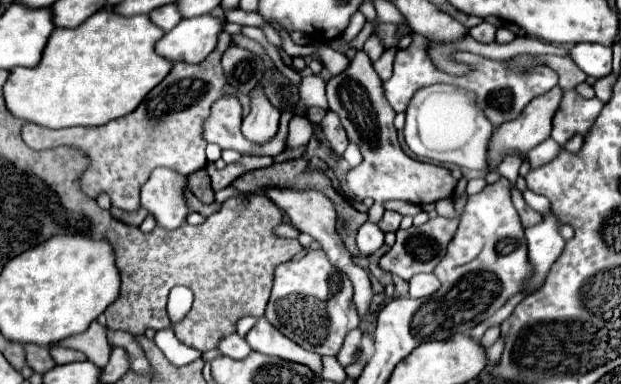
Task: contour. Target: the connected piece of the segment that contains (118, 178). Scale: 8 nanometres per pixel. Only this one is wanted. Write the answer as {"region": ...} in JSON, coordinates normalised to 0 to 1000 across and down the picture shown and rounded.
{"region":[[[354,86],[348,128],[325,164],[319,164],[319,169],[280,164],[274,190],[264,201],[264,211],[254,216],[232,253],[232,263],[203,305],[184,310],[164,331],[113,331],[113,336],[93,336],[93,341],[84,341],[84,336],[55,326],[55,320],[42,320],[35,331],[35,362],[42,367],[42,378],[48,378],[58,393],[87,388],[93,378],[116,378],[116,383],[129,388],[145,414],[145,430],[129,456],[129,471],[126,471],[132,503],[148,518],[155,518],[161,503],[171,503],[171,508],[177,508],[184,539],[200,544],[200,549],[219,549],[219,544],[225,544],[225,492],[251,435],[274,435],[293,456],[309,456],[319,440],[332,435],[335,414],[329,398],[332,367],[325,362],[325,315],[329,315],[329,305],[335,305],[341,263],[348,263],[354,247],[361,247],[357,227],[364,221],[364,201],[354,174],[354,148],[364,133],[367,112],[370,112],[370,91]]]}

